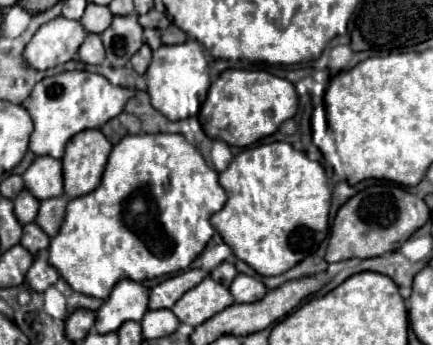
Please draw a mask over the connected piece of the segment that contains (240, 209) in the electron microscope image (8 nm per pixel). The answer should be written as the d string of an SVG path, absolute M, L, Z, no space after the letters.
M276 141L244 149L232 159L228 169L220 173L220 185L228 193L228 201L218 213L212 215L210 221L234 255L264 277L280 275L292 269L310 253L314 253L328 235L330 187L324 167L318 161L308 159L304 151L296 151L290 143Z

